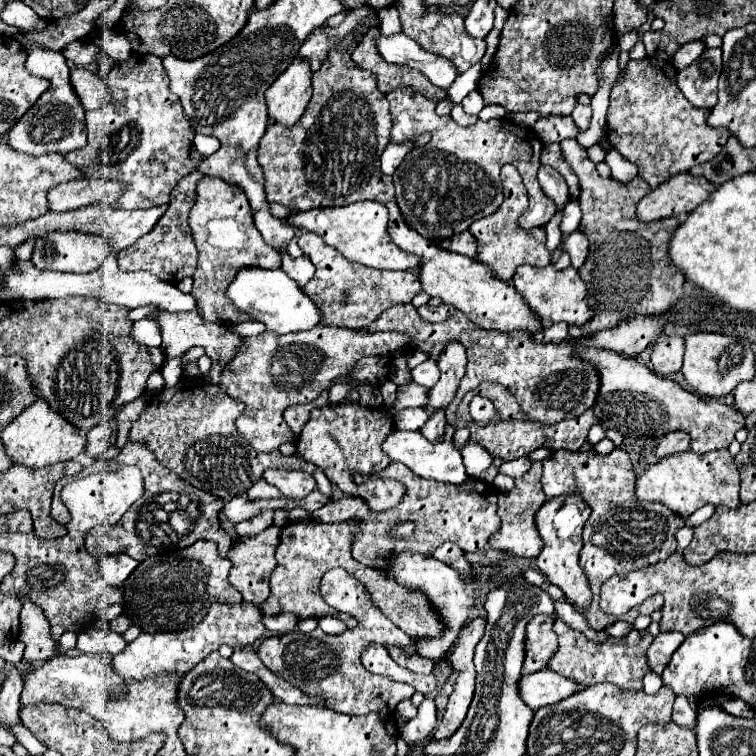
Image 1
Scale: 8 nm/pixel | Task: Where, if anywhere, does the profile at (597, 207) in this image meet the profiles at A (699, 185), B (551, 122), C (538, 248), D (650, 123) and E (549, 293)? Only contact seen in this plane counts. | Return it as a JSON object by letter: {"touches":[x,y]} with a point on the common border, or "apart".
{"A":{"touches":[636,207]},"B":{"touches":[567,138]},"C":"apart","D":{"touches":[644,180]},"E":{"touches":[587,301]}}

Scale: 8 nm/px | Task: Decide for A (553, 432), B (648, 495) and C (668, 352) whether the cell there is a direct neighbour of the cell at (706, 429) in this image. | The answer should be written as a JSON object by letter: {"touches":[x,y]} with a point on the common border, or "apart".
{"A":{"touches":[595,414]},"B":{"touches":[707,451]},"C":{"touches":[658,373]}}

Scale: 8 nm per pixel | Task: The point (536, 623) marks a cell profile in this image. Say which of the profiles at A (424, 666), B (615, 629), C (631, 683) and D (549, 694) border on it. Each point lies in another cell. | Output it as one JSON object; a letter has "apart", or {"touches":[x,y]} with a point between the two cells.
{"A":"apart","B":"apart","C":{"touches":[557,640]},"D":{"touches":[534,671]}}

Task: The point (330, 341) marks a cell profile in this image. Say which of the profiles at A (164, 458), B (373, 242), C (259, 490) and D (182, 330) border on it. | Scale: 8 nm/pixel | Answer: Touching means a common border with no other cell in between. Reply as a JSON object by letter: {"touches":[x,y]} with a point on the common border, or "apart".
{"A":{"touches":[238,417]},"B":"apart","C":"apart","D":{"touches":[228,363]}}

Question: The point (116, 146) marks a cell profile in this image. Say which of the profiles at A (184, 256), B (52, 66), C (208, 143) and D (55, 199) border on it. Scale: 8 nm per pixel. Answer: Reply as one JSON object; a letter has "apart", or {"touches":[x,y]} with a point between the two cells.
{"A":{"touches":[175,184]},"B":{"touches":[83,146]},"C":{"touches":[195,146]},"D":{"touches":[108,180]}}

